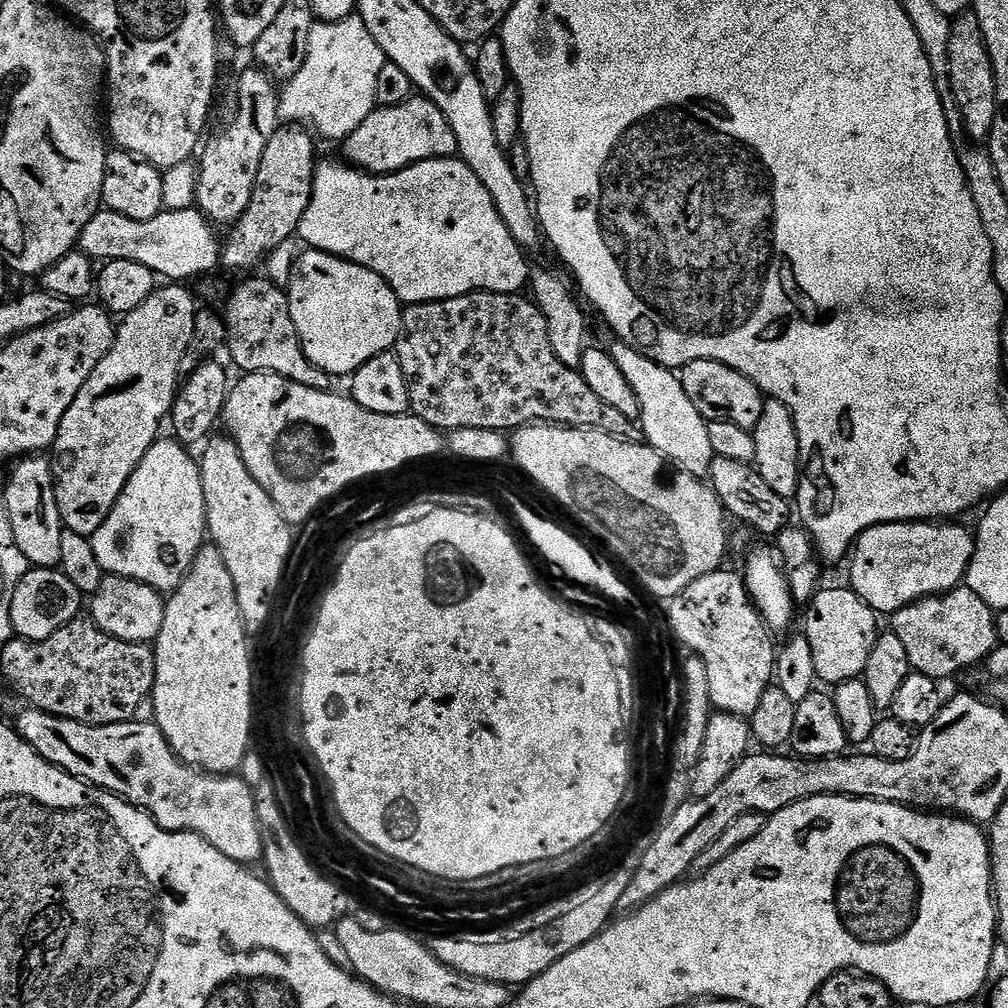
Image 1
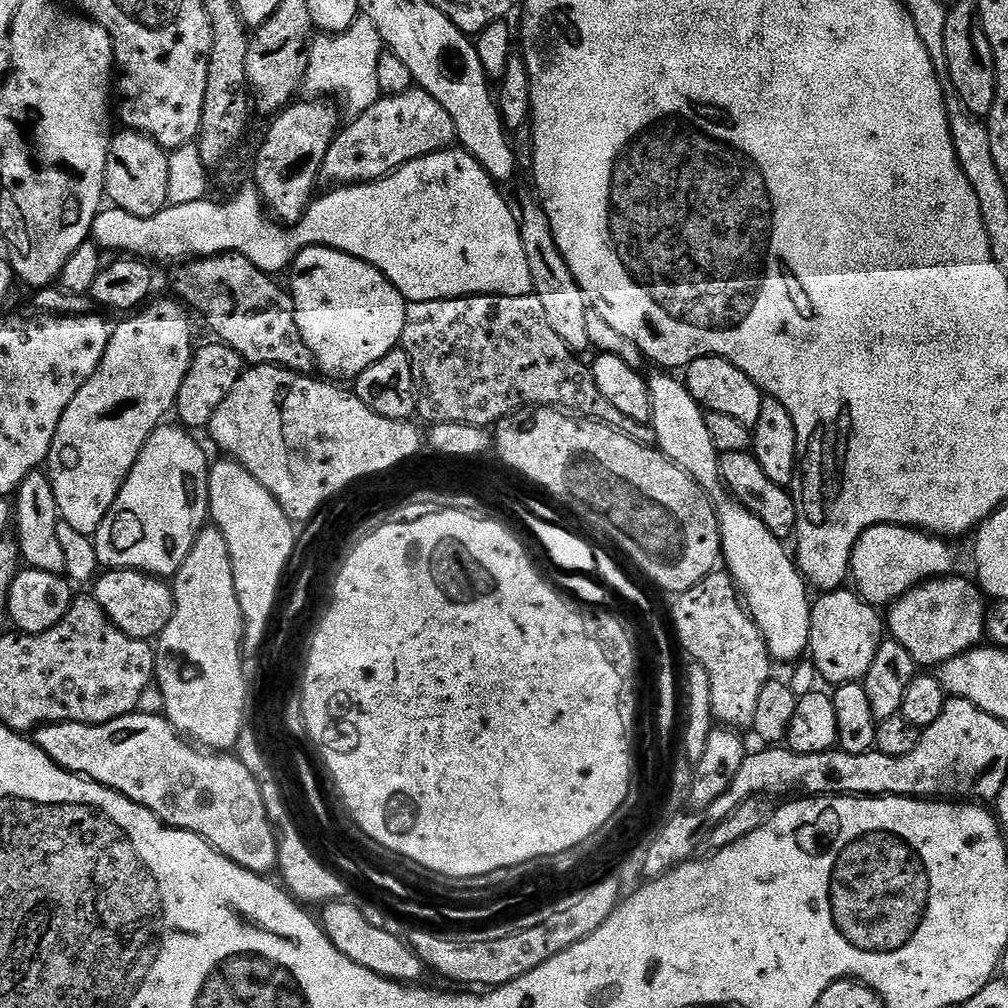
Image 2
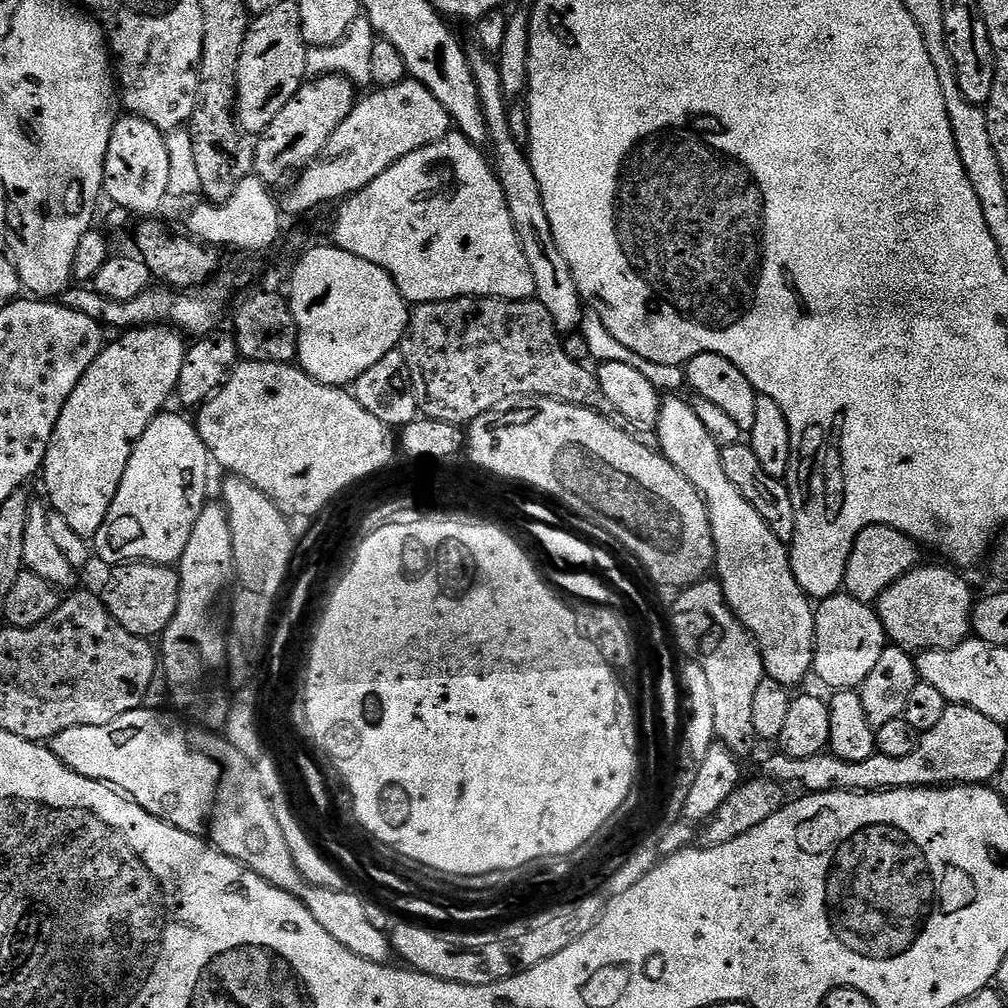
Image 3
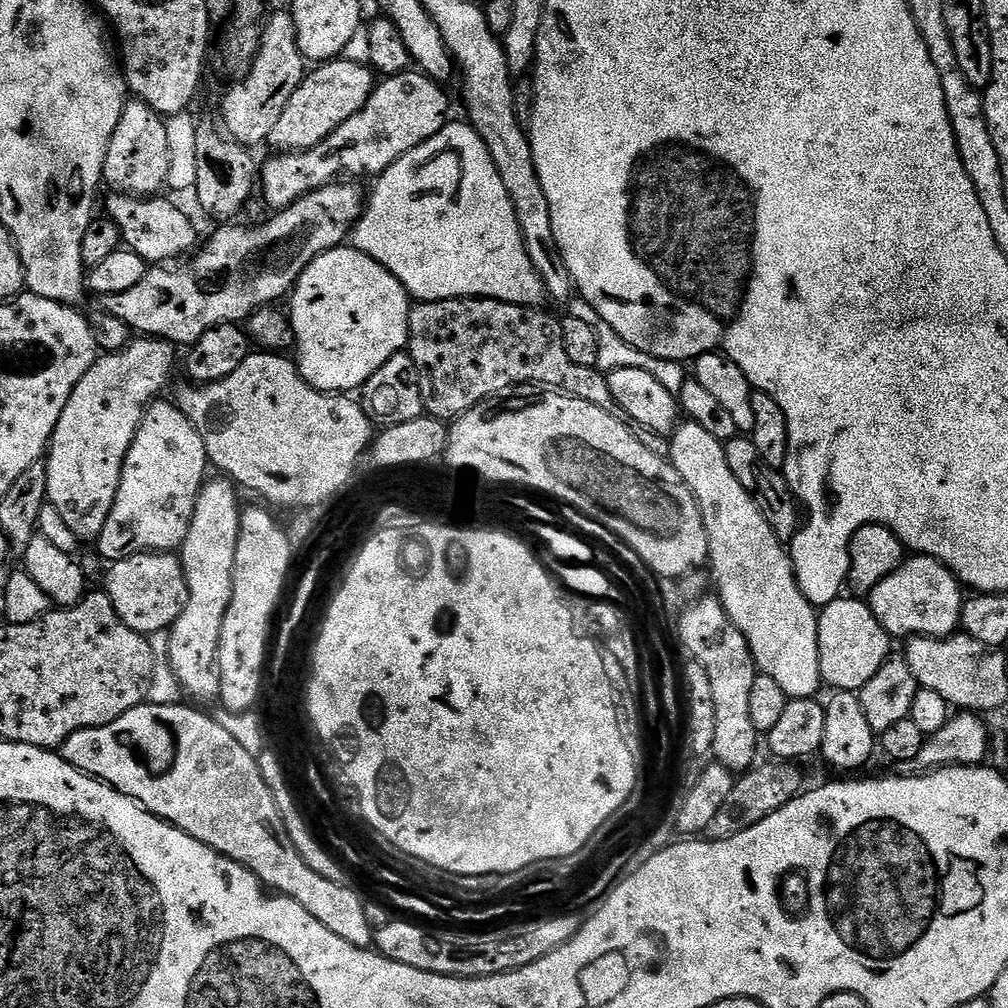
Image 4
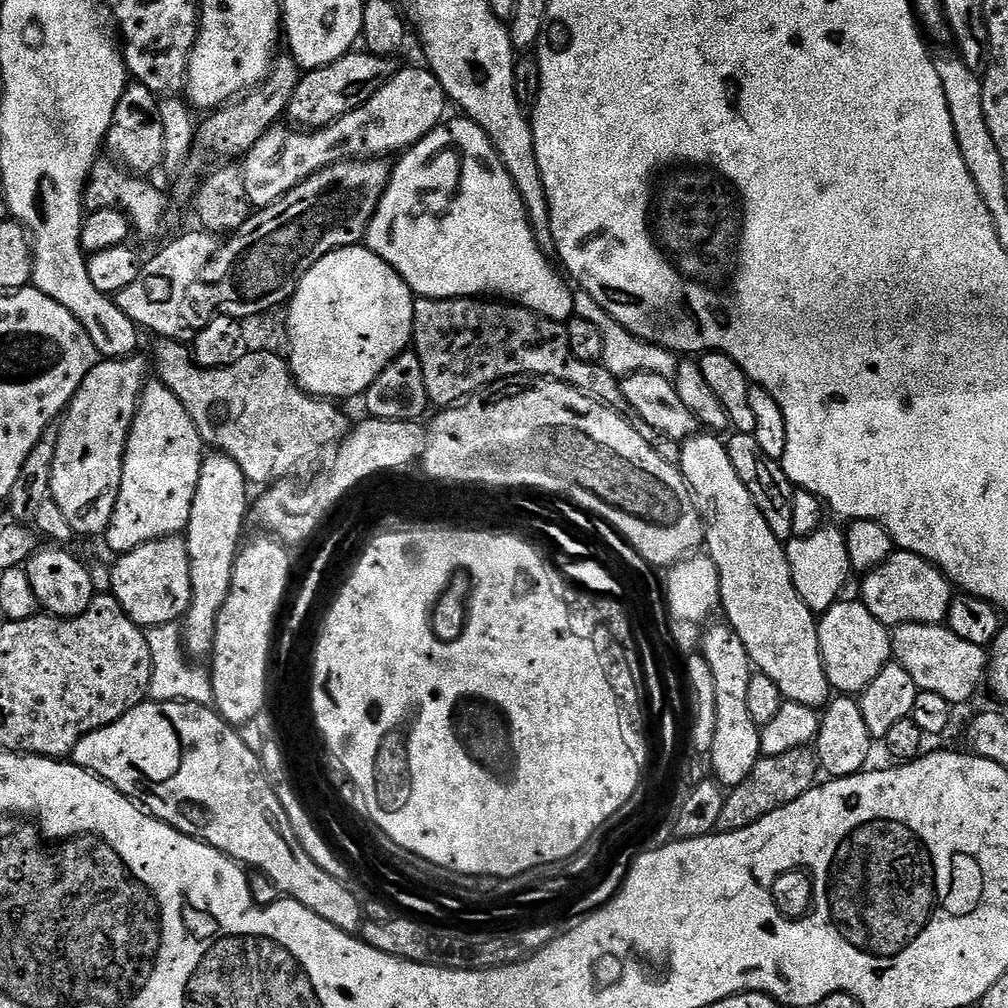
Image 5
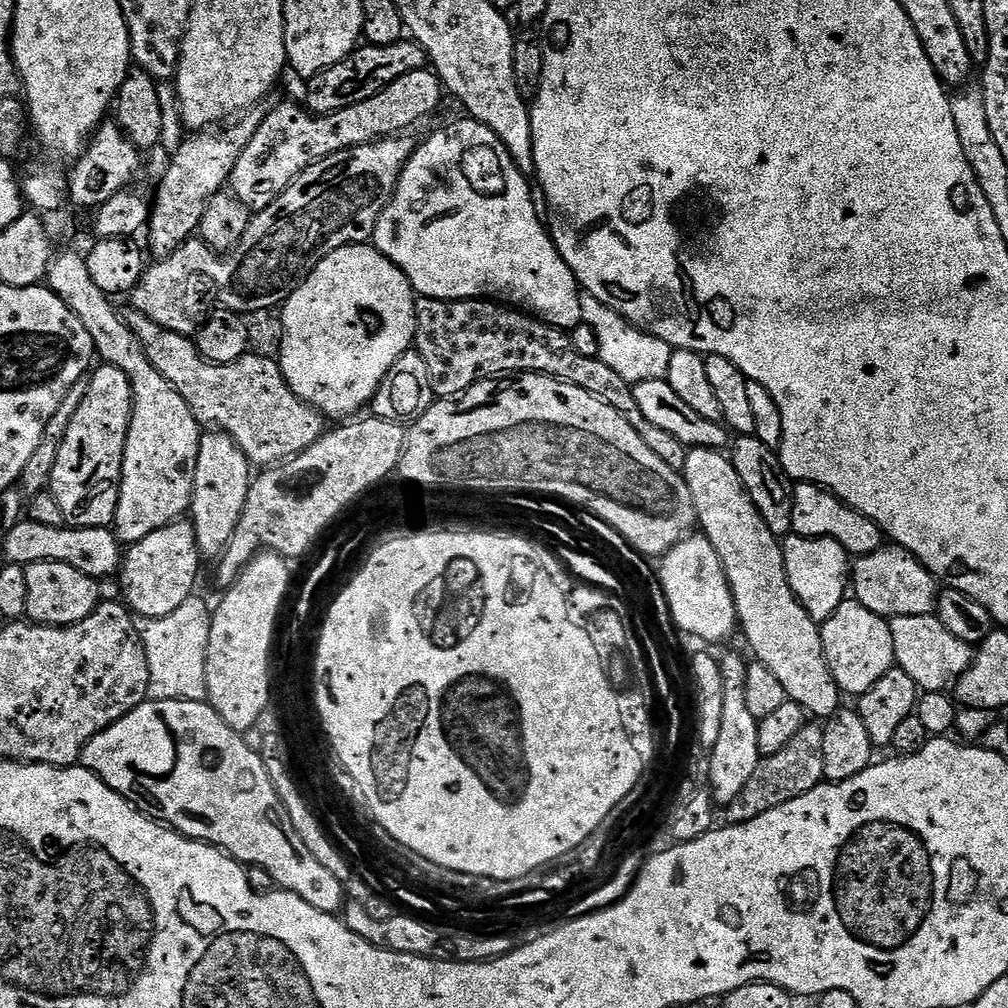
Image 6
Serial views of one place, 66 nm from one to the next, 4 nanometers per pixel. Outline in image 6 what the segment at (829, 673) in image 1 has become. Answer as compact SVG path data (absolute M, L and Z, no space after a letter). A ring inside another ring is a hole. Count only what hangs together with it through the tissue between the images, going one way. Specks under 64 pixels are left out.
M846 598L834 610L831 618L823 621L820 629L824 657L830 666L830 674L840 687L841 693L848 692L853 698L865 696L896 663L894 638L890 638L890 626L883 616L866 610L855 598Z

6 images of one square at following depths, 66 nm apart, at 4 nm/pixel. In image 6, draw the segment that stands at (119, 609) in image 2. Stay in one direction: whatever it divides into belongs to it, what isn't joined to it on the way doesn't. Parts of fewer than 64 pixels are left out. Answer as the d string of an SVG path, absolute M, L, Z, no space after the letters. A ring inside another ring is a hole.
M181 518L172 524L167 524L162 530L154 530L154 534L146 534L146 538L131 545L123 553L118 573L123 603L136 616L164 618L177 610L178 606L186 601L186 598L190 598L197 591L196 579L200 576L200 563L202 563L202 557L198 550L196 531L187 519Z

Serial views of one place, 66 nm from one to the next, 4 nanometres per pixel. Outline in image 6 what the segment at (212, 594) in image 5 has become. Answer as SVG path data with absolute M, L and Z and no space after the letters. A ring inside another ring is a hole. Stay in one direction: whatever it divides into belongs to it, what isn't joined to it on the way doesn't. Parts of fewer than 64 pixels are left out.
M215 430L205 431L201 435L190 509L190 523L196 531L201 557L218 558L224 553L242 518L253 479L253 465L249 464L246 454L242 454L242 450L229 436Z

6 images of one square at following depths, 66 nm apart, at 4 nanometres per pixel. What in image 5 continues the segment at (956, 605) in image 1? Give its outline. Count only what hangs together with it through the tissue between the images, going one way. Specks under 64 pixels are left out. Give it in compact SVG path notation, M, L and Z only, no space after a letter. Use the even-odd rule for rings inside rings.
M903 550L893 551L879 565L873 568L863 578L864 585L860 588L859 599L868 607L870 614L878 618L886 626L897 624L944 624L948 619L950 602L954 595L953 585L940 573L926 558L922 558L913 552Z

